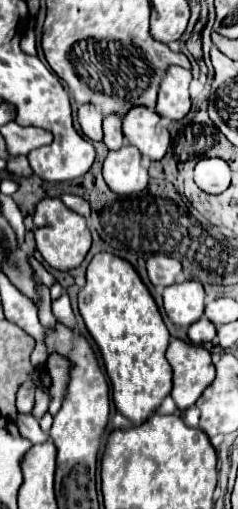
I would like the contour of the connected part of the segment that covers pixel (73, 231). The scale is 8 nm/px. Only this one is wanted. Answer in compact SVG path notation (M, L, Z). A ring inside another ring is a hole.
M43 198L35 208L33 222L35 222L37 250L51 268L73 270L83 262L85 254L91 248L91 234L83 216L65 208L65 204L59 198Z

